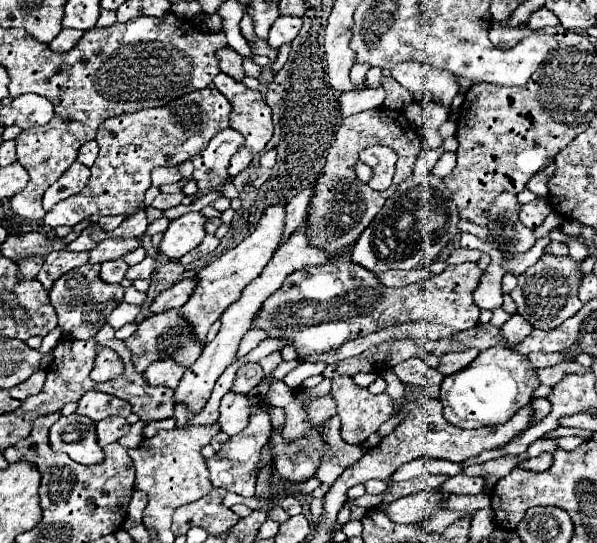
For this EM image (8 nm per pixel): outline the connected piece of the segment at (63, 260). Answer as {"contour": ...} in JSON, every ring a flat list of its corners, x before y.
{"contour":[[61,250,61,252,51,252,45,258,45,266,39,272,39,282,43,284,43,288,49,292,53,282,57,278,61,278,65,272,87,264,89,254,87,252,69,252,69,250]]}

